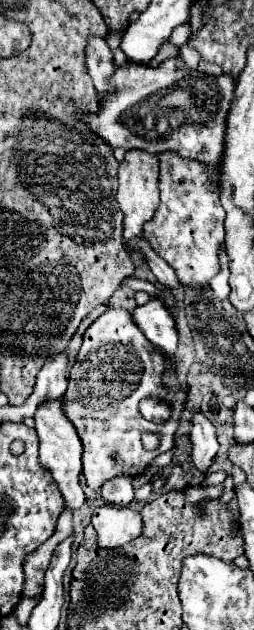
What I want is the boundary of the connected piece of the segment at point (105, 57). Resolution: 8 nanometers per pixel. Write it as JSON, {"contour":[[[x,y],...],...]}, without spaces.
{"contour":[[[92,36],[86,46],[86,64],[96,88],[104,88],[104,80],[114,72],[112,68],[112,50],[106,38]]]}

